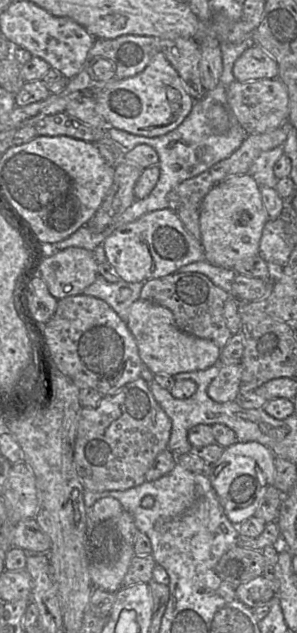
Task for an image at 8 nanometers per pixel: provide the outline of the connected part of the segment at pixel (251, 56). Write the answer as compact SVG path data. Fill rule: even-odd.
M256 43L251 44L233 65L235 80L240 82L278 78L278 74L275 59Z

